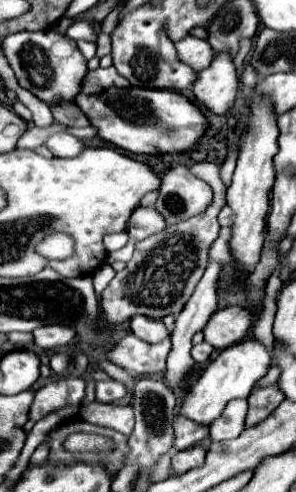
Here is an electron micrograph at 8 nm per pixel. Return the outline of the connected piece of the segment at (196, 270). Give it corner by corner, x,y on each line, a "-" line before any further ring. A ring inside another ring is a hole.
195,163
191,173
213,189
213,203
201,215
195,215
177,225
167,225
165,231
151,235
137,243
133,259
127,263
123,271
119,271
111,283
101,293
101,309
109,323
125,323
133,315
141,313
153,319
161,319
165,315
179,315
185,303
189,301
195,285
199,283
207,263
209,263
209,247
219,235
217,215
225,205
225,185
219,177
219,167
215,163

